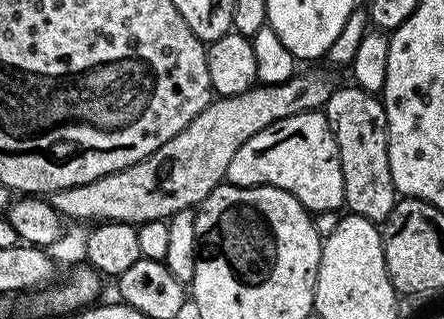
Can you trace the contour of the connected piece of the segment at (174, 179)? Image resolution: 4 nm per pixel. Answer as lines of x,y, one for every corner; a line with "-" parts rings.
308,71
305,75
297,73
290,81
278,85
257,85
246,93
213,98
182,133
166,141
166,145
150,153
150,157
98,181
55,191
50,197
52,207
65,220
92,219
133,225
156,219
167,221
182,209
195,208
225,182
234,153
238,153
254,133
286,117
323,108
333,90
334,83
322,72

